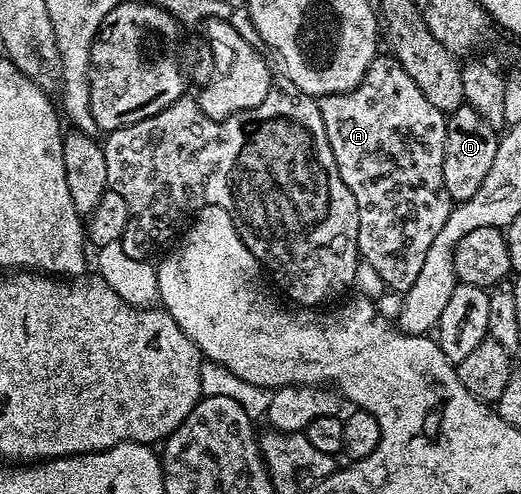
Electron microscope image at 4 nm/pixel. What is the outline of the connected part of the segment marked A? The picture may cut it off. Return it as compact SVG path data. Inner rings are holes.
M386 53L374 58L358 87L321 96L318 108L328 133L328 145L332 145L332 157L336 157L336 169L340 169L344 185L352 189L352 197L356 197L361 262L372 265L372 269L384 277L391 292L404 293L416 285L416 277L424 265L424 253L428 253L428 245L432 245L444 221L448 221L452 206L444 189L447 116L429 103L416 81L404 73L397 59Z

